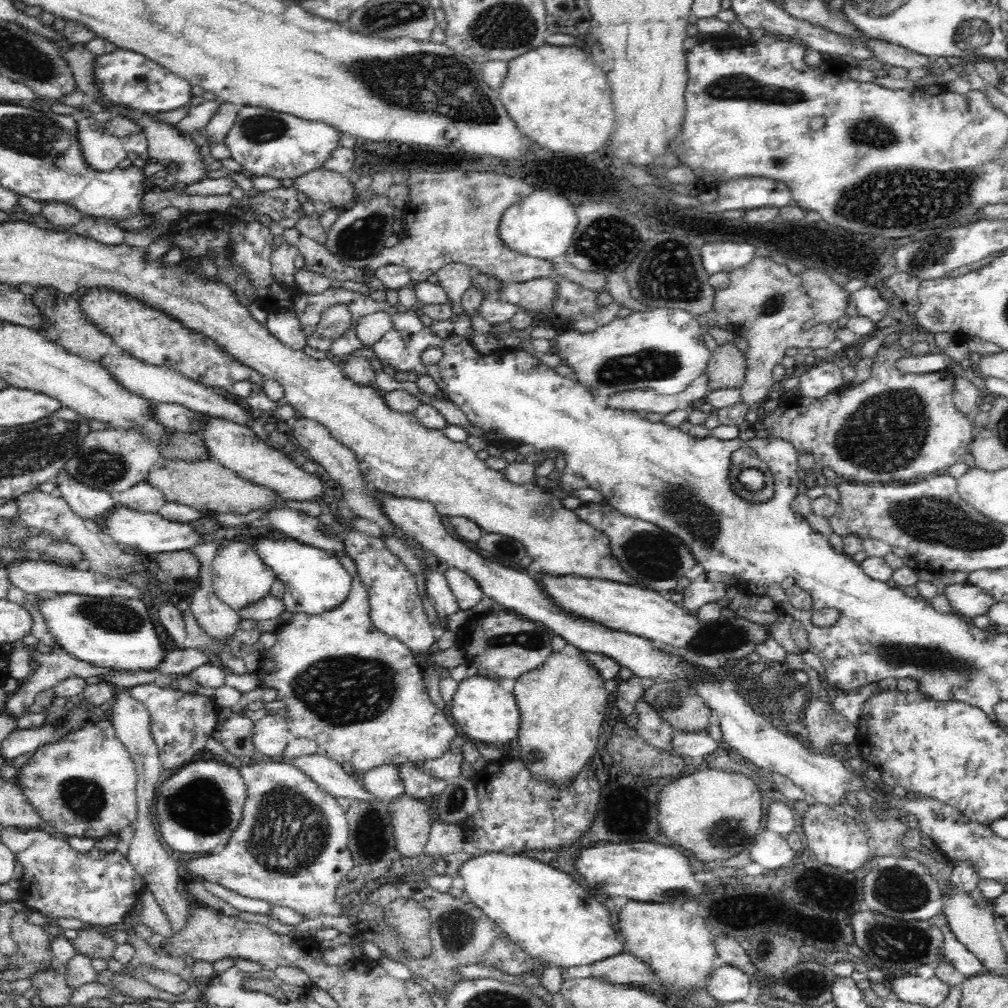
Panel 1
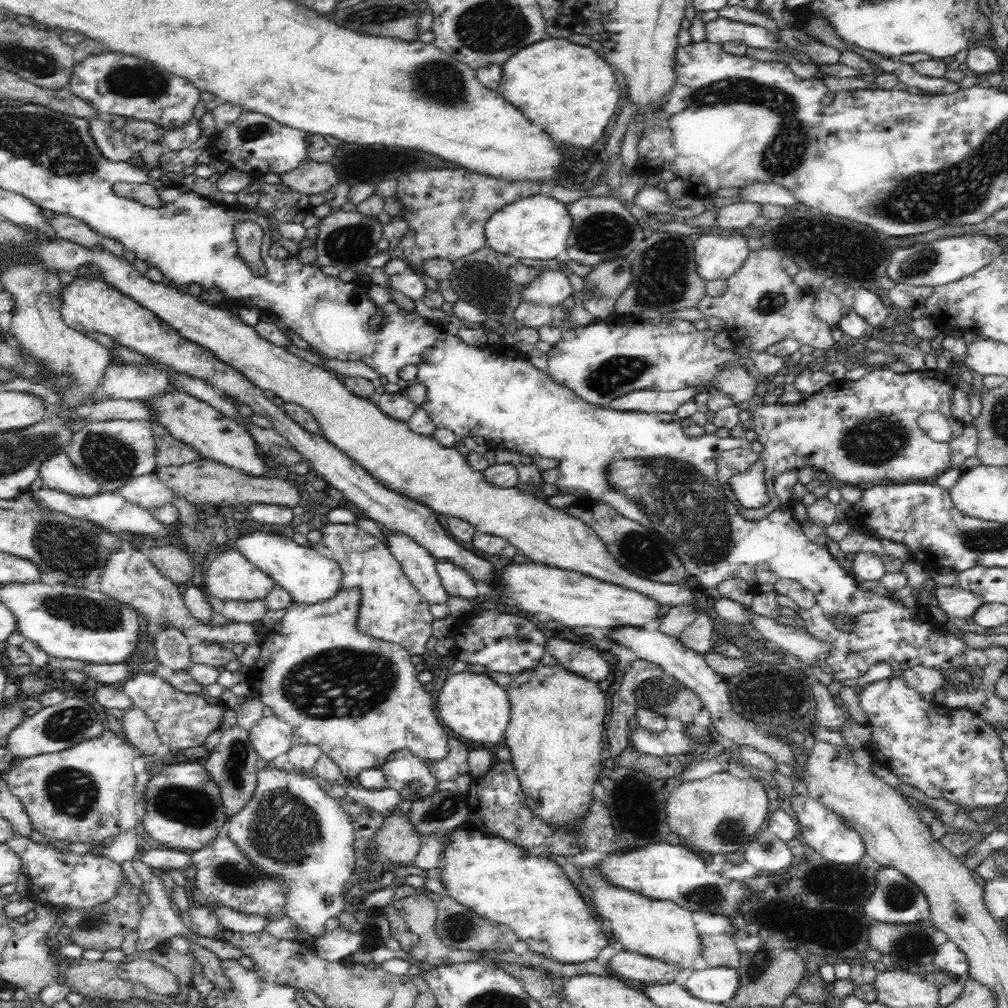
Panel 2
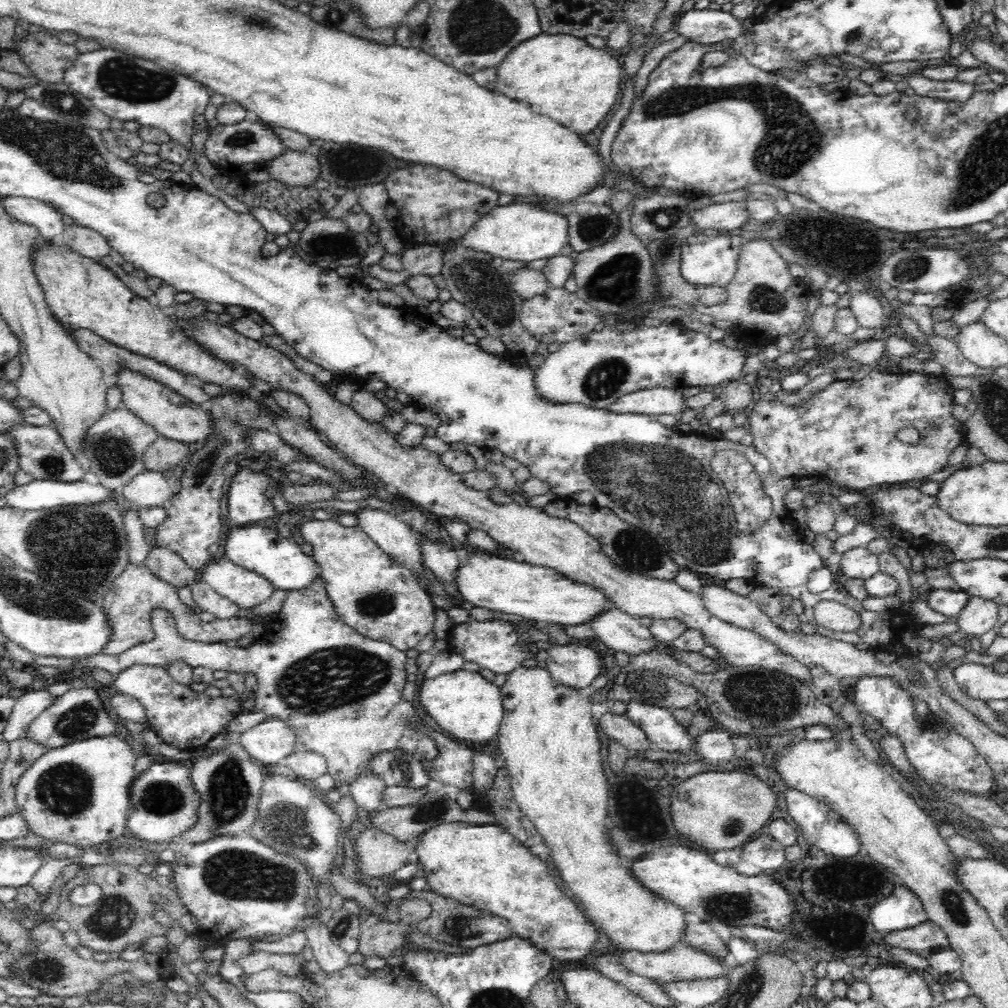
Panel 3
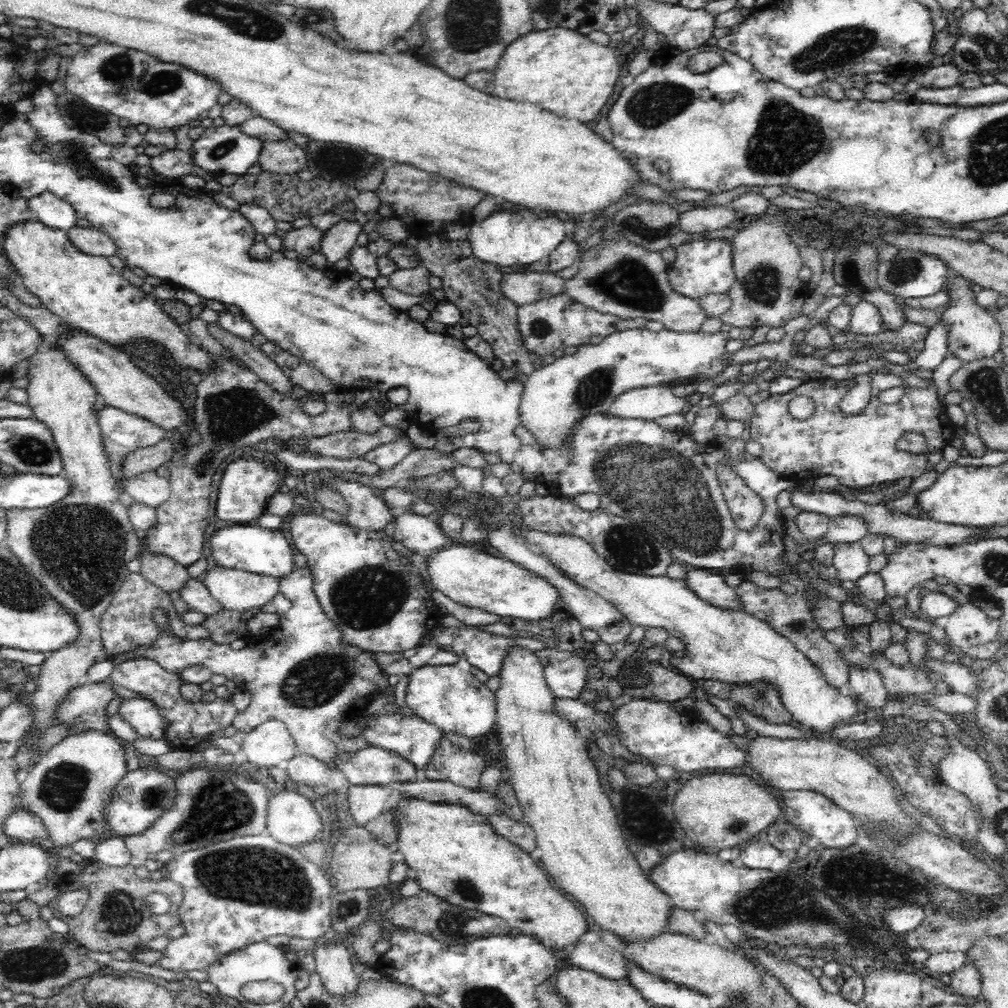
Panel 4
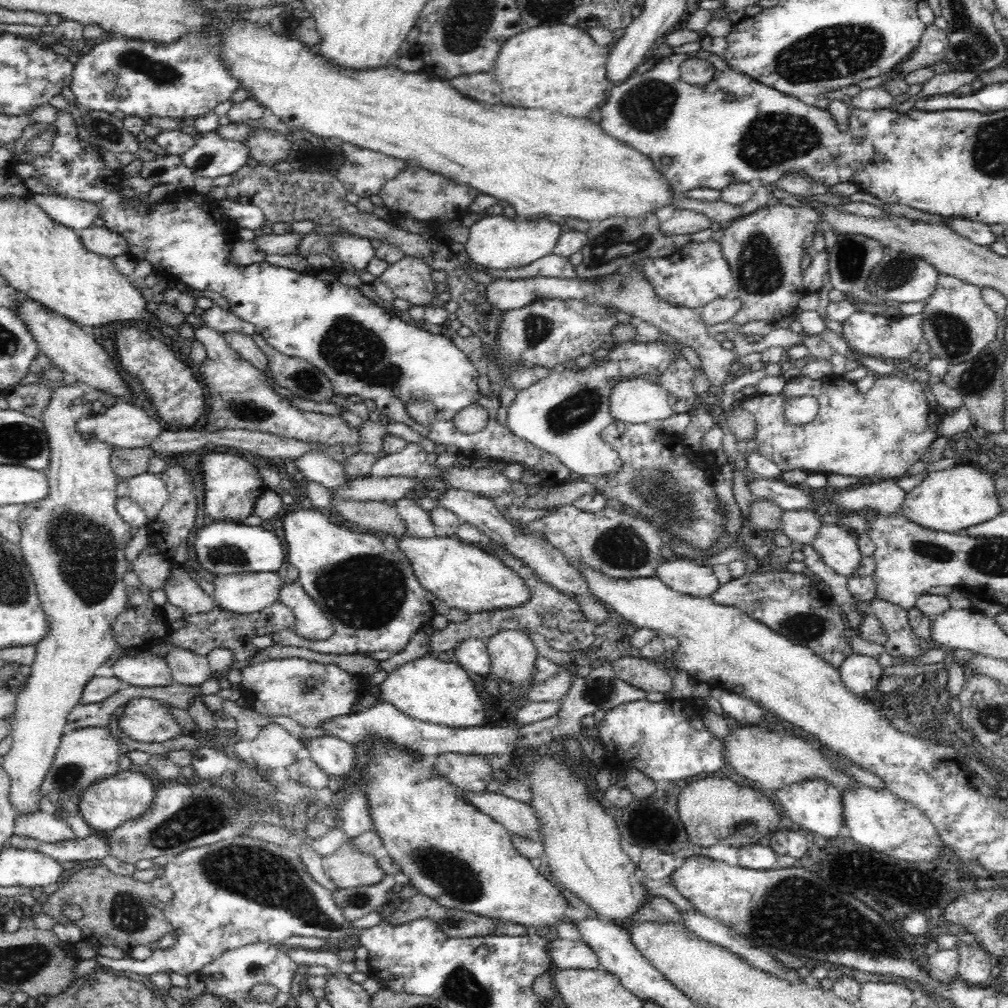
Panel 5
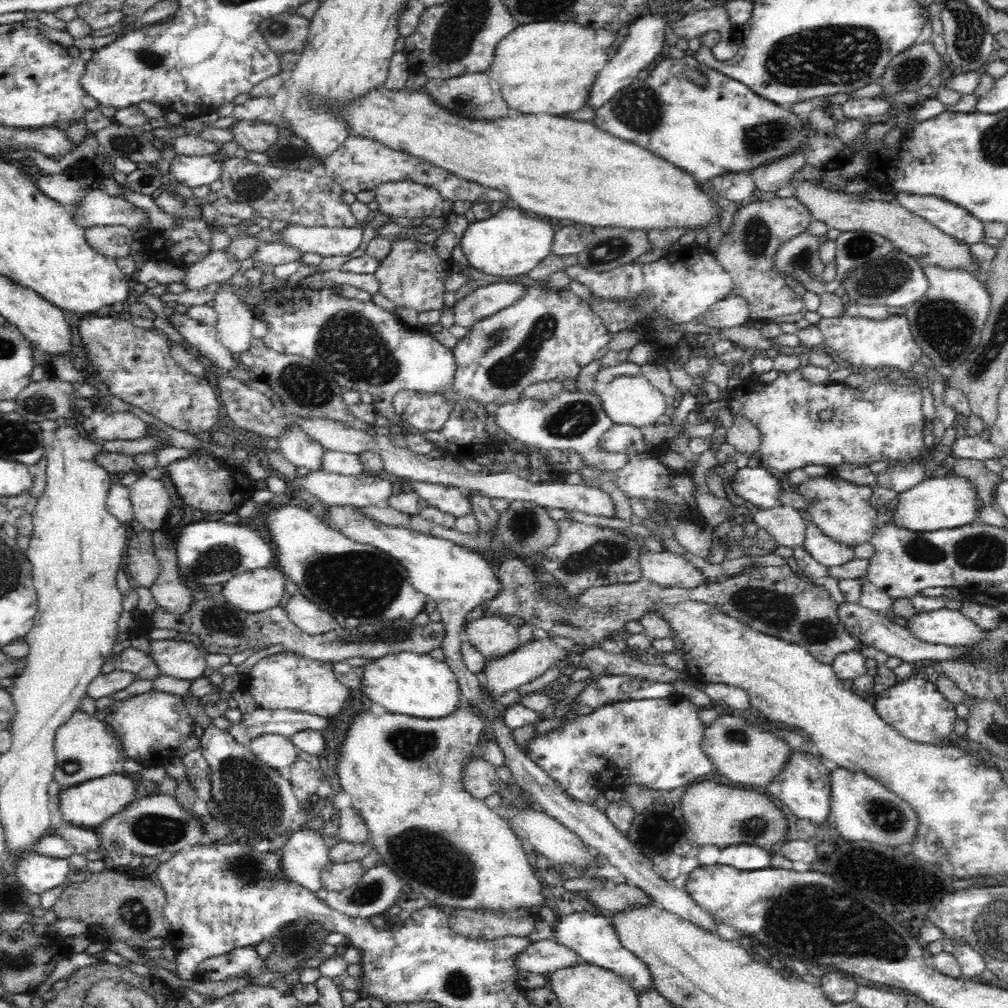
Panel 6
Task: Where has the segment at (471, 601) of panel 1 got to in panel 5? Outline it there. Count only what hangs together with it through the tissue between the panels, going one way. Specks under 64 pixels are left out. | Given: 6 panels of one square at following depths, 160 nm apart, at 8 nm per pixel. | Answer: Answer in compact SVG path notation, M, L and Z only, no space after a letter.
M402 498L396 500L395 508L406 526L404 535L411 538L434 538L439 534L438 529L432 523L429 511L420 508L415 498Z

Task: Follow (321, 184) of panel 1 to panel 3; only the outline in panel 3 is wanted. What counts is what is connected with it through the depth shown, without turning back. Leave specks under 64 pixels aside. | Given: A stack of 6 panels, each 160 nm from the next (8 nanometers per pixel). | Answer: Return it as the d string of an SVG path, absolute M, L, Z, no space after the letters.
M287 149L280 157L272 160L272 164L268 164L265 169L272 178L290 186L314 186L315 180L321 178L320 164L312 154L308 154L308 151Z

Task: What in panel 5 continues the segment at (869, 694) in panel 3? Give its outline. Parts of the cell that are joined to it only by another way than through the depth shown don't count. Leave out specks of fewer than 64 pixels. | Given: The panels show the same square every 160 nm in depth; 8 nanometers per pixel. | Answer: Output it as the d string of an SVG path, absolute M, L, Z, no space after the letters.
M852 653L839 666L844 686L852 694L864 697L866 692L877 689L878 682L884 676L878 658Z

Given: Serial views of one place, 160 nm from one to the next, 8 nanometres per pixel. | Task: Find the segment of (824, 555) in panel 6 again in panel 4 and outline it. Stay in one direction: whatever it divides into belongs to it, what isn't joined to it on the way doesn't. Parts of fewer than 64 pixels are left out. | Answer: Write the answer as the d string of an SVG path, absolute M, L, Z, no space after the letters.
M861 542L833 543L833 566L837 570L837 582L857 581L869 573L870 555L865 553Z

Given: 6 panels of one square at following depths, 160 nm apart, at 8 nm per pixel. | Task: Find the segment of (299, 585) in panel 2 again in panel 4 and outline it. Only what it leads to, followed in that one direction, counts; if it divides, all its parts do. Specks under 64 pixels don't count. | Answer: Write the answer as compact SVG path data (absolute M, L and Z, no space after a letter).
M224 526L214 532L210 538L210 556L216 563L215 566L222 566L234 570L243 570L247 573L259 574L267 577L274 577L280 580L287 574L293 572L294 559L292 548L288 544L282 532L266 530L260 526Z

